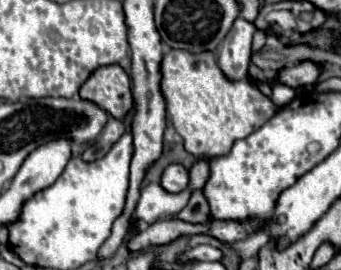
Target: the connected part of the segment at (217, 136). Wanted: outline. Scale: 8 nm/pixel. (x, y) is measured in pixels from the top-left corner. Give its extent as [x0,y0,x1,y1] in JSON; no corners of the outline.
[160,48,276,158]

